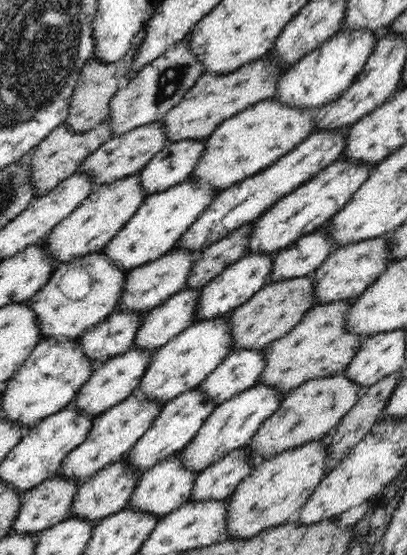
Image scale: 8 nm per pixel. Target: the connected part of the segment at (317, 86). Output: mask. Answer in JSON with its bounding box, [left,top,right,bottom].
[276,29,379,108]

